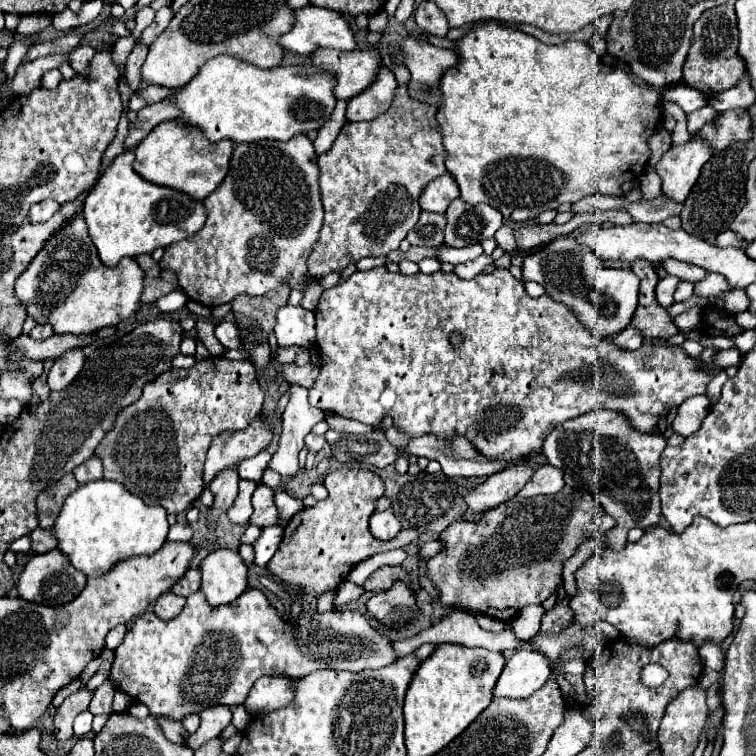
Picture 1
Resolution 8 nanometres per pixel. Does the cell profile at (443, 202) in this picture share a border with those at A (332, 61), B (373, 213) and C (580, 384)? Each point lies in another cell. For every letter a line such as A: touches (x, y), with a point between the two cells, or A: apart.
A: apart
B: touches (425, 188)
C: apart

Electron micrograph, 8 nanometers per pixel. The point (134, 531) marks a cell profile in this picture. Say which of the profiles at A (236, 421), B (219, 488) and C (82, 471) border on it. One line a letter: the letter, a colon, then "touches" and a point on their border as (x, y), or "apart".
A: touches (136, 494)
B: apart
C: touches (90, 481)

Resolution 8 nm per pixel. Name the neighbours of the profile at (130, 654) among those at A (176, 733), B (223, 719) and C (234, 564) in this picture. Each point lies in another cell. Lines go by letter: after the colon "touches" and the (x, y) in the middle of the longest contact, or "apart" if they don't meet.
A: touches (168, 718)
B: touches (213, 706)
C: touches (221, 604)

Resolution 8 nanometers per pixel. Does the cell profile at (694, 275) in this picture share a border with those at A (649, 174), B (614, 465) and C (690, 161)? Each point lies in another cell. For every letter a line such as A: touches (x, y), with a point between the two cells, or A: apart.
A: apart
B: apart
C: apart

